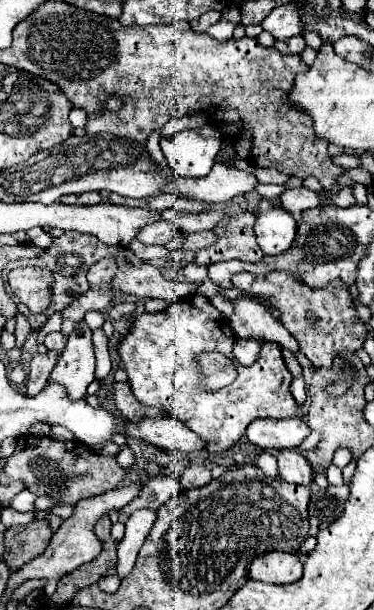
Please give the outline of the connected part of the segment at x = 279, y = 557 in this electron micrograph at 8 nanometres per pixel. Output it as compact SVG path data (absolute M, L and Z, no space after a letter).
M270 551L258 555L250 565L250 579L262 583L296 583L302 579L302 561L294 553Z

